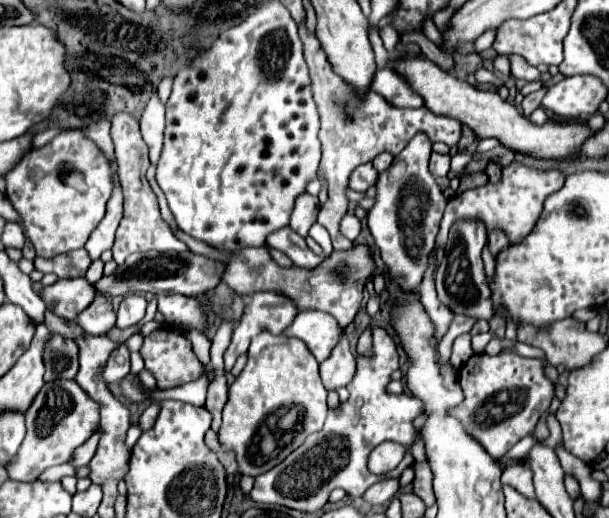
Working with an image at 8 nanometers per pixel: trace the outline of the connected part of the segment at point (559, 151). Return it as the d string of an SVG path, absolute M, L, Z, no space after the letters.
M415 55L415 57L407 57L405 61L393 59L391 67L403 73L407 81L411 81L413 89L425 99L427 109L431 109L437 115L449 115L459 119L463 125L469 125L483 139L497 137L501 145L509 149L531 153L533 157L541 157L541 159L563 159L563 157L573 157L575 151L581 147L581 143L591 135L587 127L571 121L563 125L555 121L547 121L543 127L537 127L525 115L521 115L511 103L503 101L497 93L479 91L477 87L471 87L465 81L459 81L453 73L443 71L439 65L435 65L427 57Z

